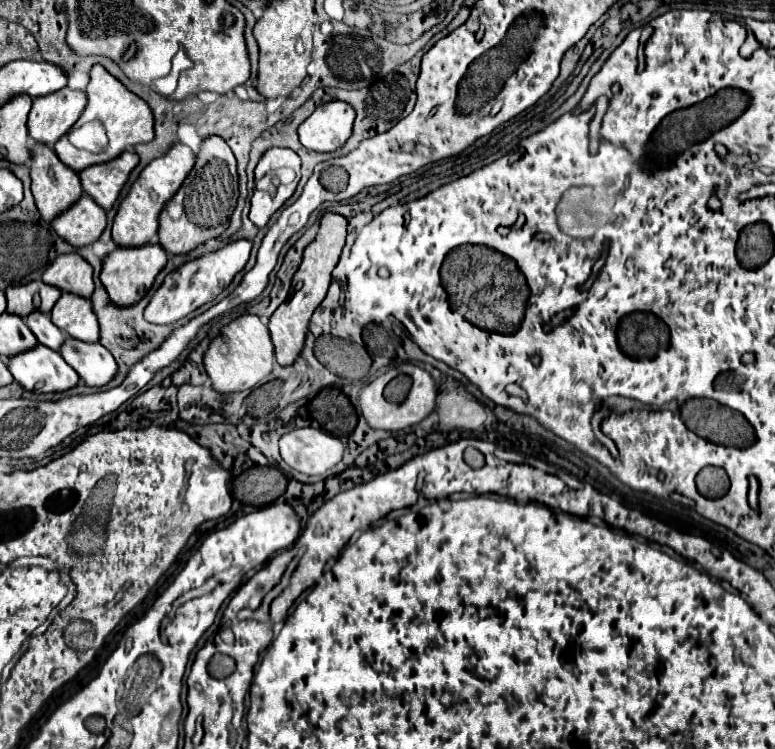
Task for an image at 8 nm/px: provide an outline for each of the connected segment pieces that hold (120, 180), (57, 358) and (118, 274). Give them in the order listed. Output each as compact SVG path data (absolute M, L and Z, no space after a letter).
M124 151L120 157L100 163L94 167L84 169L84 173L78 173L82 179L84 191L102 207L112 209L122 187L126 185L132 169L138 165L140 157L134 151Z
M44 345L12 357L8 369L26 391L34 391L38 385L38 393L60 393L76 387L80 381L62 355Z
M148 243L144 247L132 247L132 249L118 247L104 259L100 281L106 285L106 291L116 305L120 305L120 307L134 305L148 293L156 275L164 269L166 261L168 261L166 251L158 243Z

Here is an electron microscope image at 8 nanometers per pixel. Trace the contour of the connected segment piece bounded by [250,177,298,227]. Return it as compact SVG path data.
M272 177L272 191L254 191L250 199L250 221L256 227L264 227L270 217L292 197L296 185L298 179L290 185L284 185L278 177Z

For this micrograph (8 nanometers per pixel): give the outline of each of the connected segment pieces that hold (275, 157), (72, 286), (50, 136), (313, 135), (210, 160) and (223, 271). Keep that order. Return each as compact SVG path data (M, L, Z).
M268 149L268 153L264 153L260 163L256 165L256 181L280 167L300 169L300 157L290 149Z
M78 253L58 255L56 261L52 261L52 265L44 271L42 281L84 299L90 299L90 295L94 293L92 267Z
M68 87L60 89L60 93L52 93L52 97L38 97L28 115L28 135L46 147L52 147L70 131L84 107L86 95Z
M330 101L320 107L300 125L300 143L318 153L340 149L352 135L354 109L344 101Z
M208 137L202 143L192 175L186 177L184 185L172 201L160 213L160 245L172 255L184 255L204 245L212 237L220 237L230 223L232 211L238 201L238 173L236 159L222 137Z
M246 239L232 241L226 247L214 251L214 253L208 253L196 261L190 261L184 267L180 267L178 271L170 273L164 279L164 283L160 285L160 289L154 293L152 301L148 303L144 317L156 325L168 325L168 323L176 323L178 319L186 317L188 313L196 311L198 307L214 301L232 283L234 275L244 269L244 265L248 263L248 257L250 257L250 249L252 249L252 243Z

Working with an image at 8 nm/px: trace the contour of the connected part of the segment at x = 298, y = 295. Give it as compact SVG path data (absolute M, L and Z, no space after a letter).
M326 213L320 221L316 239L304 249L302 265L298 267L298 271L294 275L294 283L300 283L300 289L288 301L284 301L270 317L268 327L270 327L272 341L274 341L274 353L276 353L278 365L282 365L282 367L292 365L296 361L296 357L302 353L310 317L328 293L328 287L332 281L332 271L338 265L338 259L340 259L340 253L344 247L344 237L346 237L346 219L336 213Z

